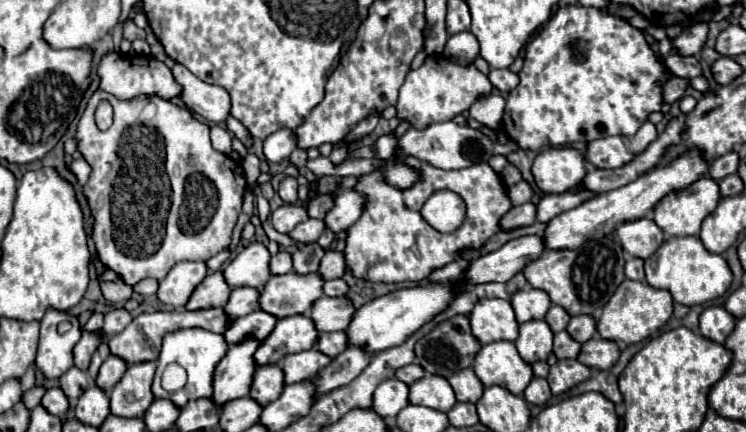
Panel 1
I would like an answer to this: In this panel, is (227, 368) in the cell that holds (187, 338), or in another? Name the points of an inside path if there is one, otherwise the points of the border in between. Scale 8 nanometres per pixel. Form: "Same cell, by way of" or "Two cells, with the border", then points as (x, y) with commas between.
Two cells, with the border (210, 398), (212, 392), (211, 382), (213, 381), (215, 368), (218, 366), (218, 363), (226, 356), (229, 346)

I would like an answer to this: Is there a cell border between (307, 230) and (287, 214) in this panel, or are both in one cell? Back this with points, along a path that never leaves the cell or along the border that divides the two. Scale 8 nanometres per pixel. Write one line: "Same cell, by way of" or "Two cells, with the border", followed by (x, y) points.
Two cells, with the border (288, 234), (298, 223), (302, 223), (302, 221), (306, 221), (309, 218)

